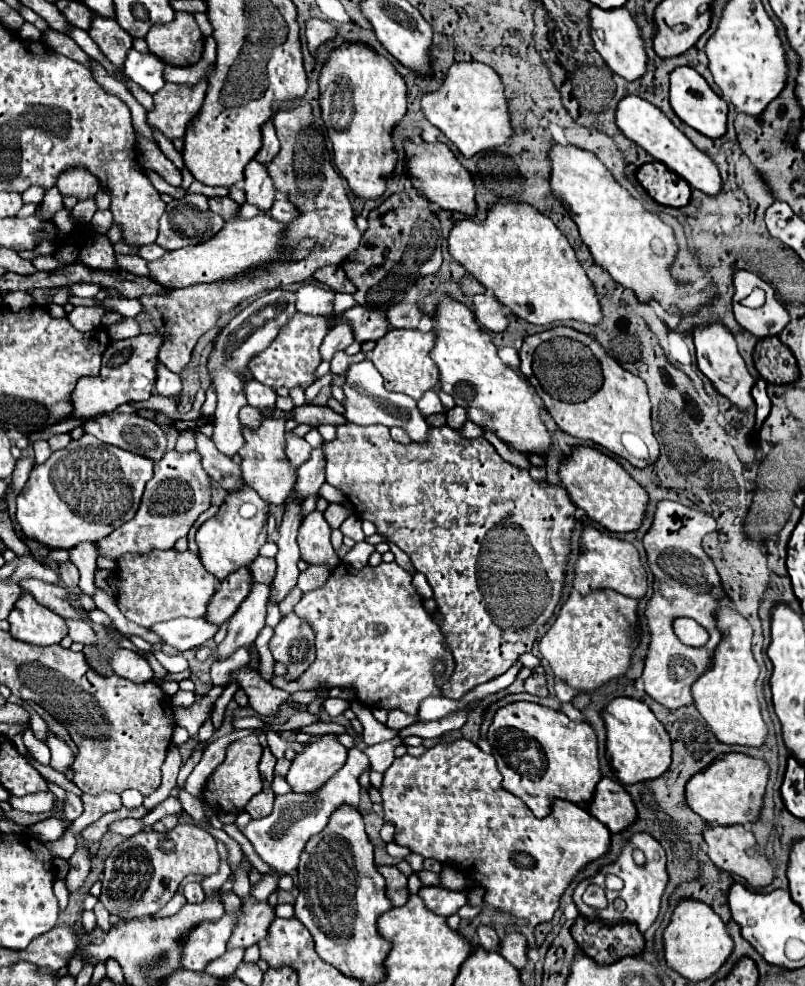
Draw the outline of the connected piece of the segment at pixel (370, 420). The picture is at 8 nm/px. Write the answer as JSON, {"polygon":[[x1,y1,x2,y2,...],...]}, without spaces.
{"polygon":[[362,361,362,363,354,363,346,369,344,373,344,385,342,385,342,391,344,391,344,401,342,401,342,407,344,407,344,417,346,421,350,423,356,423,356,425,374,425,374,423,380,423,380,425,386,425,386,427,404,427,410,435,412,441,426,441,426,433,428,433,428,423,424,421,424,417,420,415,418,407,416,407,416,401,404,393,392,393,384,387,384,379,382,375,378,373,378,369,372,365,372,361]]}

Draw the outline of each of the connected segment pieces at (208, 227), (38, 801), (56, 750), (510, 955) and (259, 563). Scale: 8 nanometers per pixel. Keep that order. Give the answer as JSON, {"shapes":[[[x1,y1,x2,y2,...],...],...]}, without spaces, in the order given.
{"shapes":[[[204,195,172,199,160,219,156,243,166,251,208,241,224,225,224,219,208,209]],[[40,791,40,793,32,793,32,795,24,795,24,797,10,795,8,803,14,809,18,809,18,811,26,811,26,813,48,813,48,811,52,811,54,795,50,791]],[[48,733,48,747,52,751,52,767,60,773,66,771,66,767,74,761,74,753,70,751,70,747,64,741,54,739,52,733]],[[508,933,502,937,500,953,506,961,510,961,516,969,522,969,526,963,526,939,520,933]],[[256,557,250,565,248,565,252,579,258,583,266,583,270,585,276,573,276,561,274,559,266,559,266,557]]]}

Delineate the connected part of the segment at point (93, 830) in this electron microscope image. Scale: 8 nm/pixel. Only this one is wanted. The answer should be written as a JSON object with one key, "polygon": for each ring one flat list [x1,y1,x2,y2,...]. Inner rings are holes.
{"polygon":[[138,807,138,809,134,809,134,811,128,811,128,809,118,809,118,811,112,811,112,813,108,813,108,815,102,815,96,823,92,823,92,825,88,825,84,831,82,831,82,839,84,841,88,841,88,843,96,843,96,841,100,841,102,839,102,835,108,831,108,825,112,823,112,821,118,821,118,819,124,819,124,817,134,817,134,819,140,819,142,815,146,815,148,811,144,809,144,807]]}

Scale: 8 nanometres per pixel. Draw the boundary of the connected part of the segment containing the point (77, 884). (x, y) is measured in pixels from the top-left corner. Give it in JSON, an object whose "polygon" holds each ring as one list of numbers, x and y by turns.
{"polygon":[[78,847,78,849,74,851,74,855,70,857,68,863,70,863,70,871,68,871,68,875,66,875,68,893,76,893,76,891,84,885,84,881,86,881,86,877,88,877,88,871,90,871,88,851,82,849,82,847]]}

